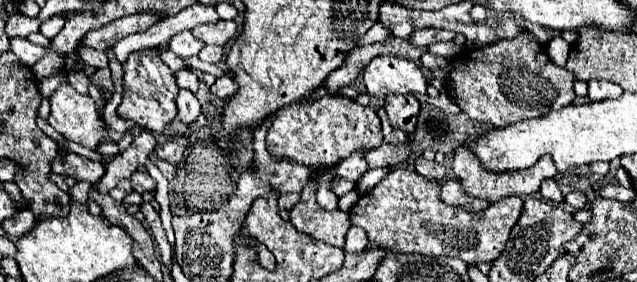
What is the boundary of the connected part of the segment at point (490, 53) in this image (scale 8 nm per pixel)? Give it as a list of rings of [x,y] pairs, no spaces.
[[[521,31],[513,39],[499,39],[457,55],[445,87],[449,97],[469,113],[469,117],[501,129],[517,121],[543,117],[553,109],[563,109],[573,103],[577,97],[573,79],[565,67],[555,65],[547,57],[545,49],[529,31]]]

